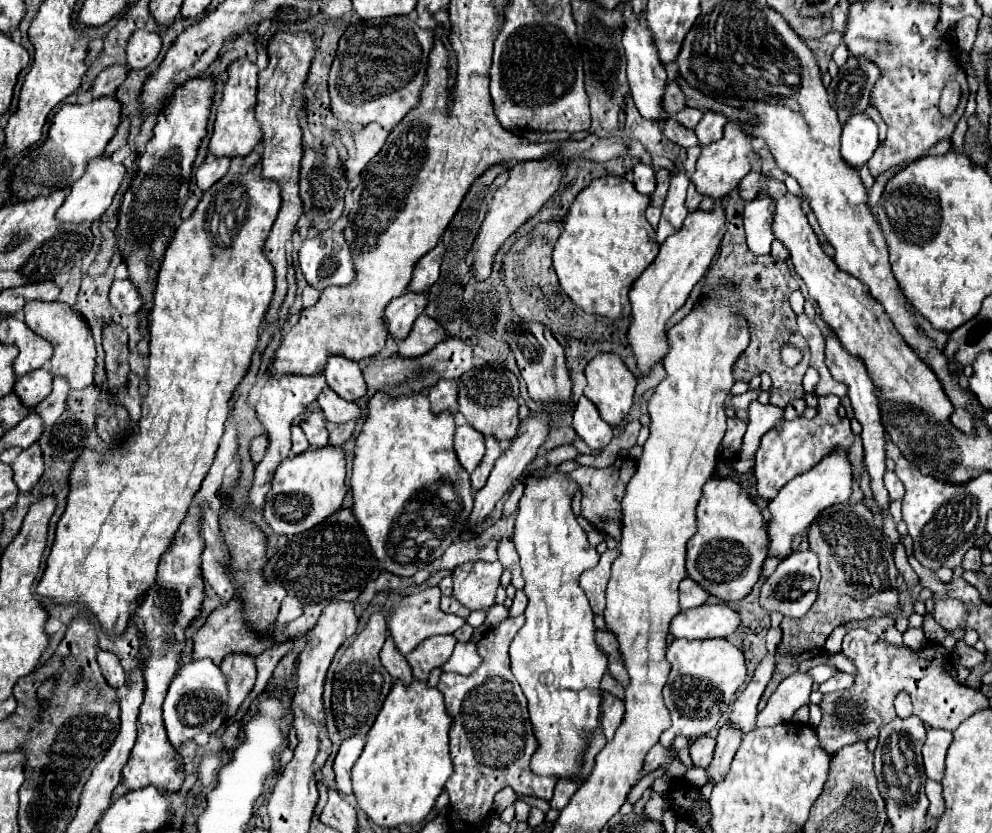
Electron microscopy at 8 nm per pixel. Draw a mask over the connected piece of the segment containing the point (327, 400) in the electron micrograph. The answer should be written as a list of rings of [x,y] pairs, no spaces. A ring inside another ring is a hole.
[[[328,386],[320,392],[318,404],[320,404],[322,412],[326,414],[326,418],[330,422],[336,422],[336,424],[358,420],[362,416],[362,410],[354,402],[346,402],[336,392],[332,392]]]

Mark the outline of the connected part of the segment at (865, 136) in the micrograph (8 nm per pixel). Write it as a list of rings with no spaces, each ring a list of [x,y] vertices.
[[[858,114],[848,118],[842,128],[842,158],[852,168],[862,168],[878,148],[878,128],[866,116]]]

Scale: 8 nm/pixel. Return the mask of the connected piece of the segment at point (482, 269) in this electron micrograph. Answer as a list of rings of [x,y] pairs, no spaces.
[[[556,156],[546,158],[546,160],[528,160],[528,162],[518,162],[516,166],[510,168],[508,180],[506,184],[502,184],[492,198],[492,204],[486,212],[486,218],[482,222],[482,228],[474,240],[474,262],[472,262],[472,270],[474,270],[474,278],[476,282],[484,282],[490,272],[492,272],[492,264],[494,264],[494,256],[500,250],[500,246],[532,216],[536,216],[536,212],[540,212],[540,208],[552,198],[552,194],[558,190],[560,178],[564,176],[564,170],[560,168],[560,160]]]

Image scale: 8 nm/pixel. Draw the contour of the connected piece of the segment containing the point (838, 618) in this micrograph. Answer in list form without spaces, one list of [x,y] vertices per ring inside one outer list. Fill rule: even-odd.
[[[844,502],[844,504],[834,504],[832,508],[826,508],[816,518],[816,524],[808,528],[806,538],[808,538],[810,550],[820,560],[822,580],[820,580],[818,598],[802,618],[782,620],[780,624],[782,640],[774,656],[776,668],[774,668],[772,680],[768,682],[760,698],[758,712],[764,710],[768,698],[774,694],[778,684],[800,668],[800,658],[810,660],[822,654],[822,646],[836,626],[848,624],[852,620],[866,620],[872,616],[892,616],[900,632],[908,630],[908,618],[902,616],[898,590],[894,586],[898,570],[894,566],[892,548],[886,544],[886,538],[882,536],[882,530],[876,524],[876,516],[862,502],[860,504]]]

